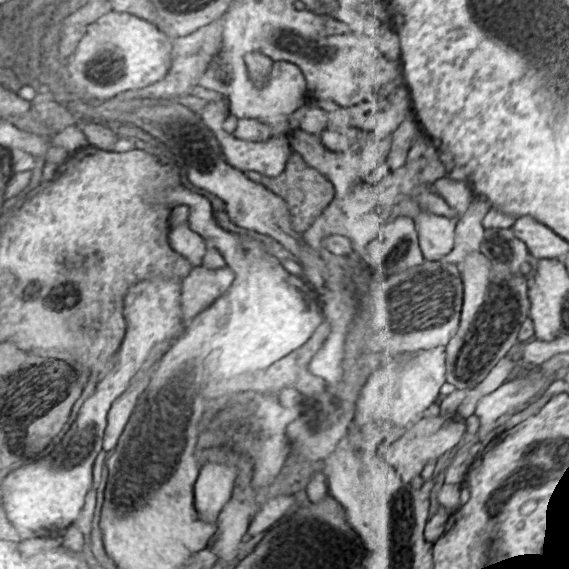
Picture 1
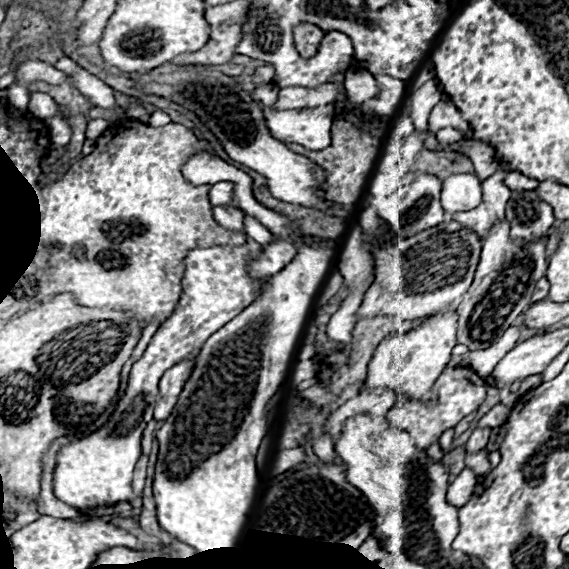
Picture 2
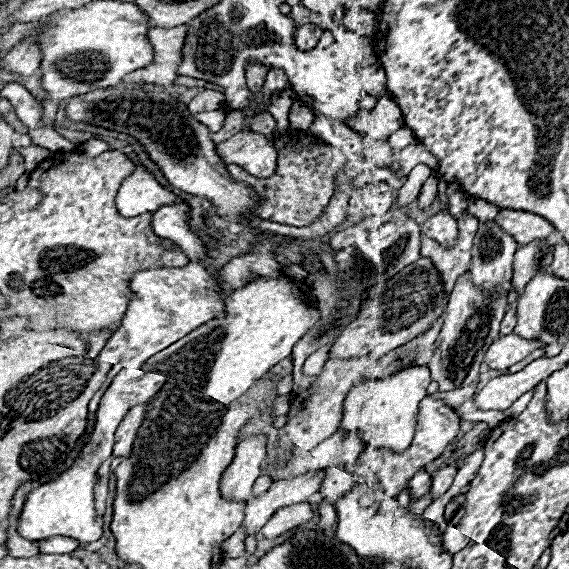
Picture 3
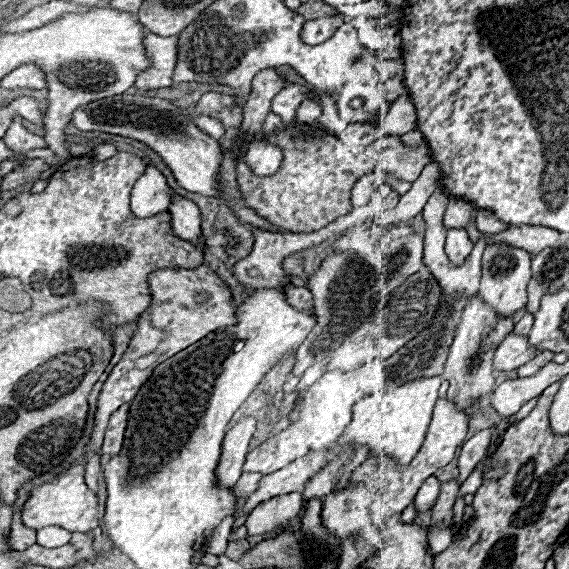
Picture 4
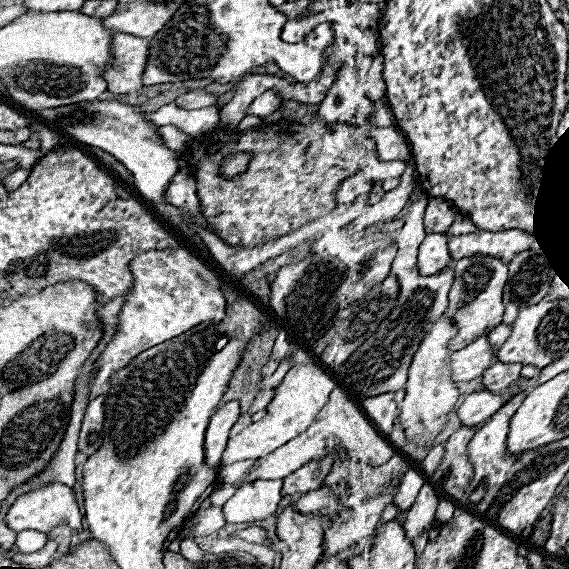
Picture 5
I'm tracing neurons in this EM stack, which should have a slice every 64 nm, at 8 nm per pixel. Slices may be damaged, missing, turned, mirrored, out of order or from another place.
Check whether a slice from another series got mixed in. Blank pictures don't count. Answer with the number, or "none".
none

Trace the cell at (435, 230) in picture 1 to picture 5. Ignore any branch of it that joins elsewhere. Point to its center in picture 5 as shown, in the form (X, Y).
(433, 255)

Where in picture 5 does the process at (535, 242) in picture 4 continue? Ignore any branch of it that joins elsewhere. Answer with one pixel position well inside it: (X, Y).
(507, 244)

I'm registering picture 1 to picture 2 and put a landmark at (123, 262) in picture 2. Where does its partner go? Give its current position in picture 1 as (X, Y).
(75, 298)

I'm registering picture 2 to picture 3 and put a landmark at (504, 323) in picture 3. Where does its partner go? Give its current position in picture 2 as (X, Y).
(538, 287)

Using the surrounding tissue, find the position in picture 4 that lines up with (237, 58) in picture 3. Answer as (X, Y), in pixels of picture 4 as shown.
(243, 60)

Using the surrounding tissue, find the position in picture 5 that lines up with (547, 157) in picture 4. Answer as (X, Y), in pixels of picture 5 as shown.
(520, 159)

